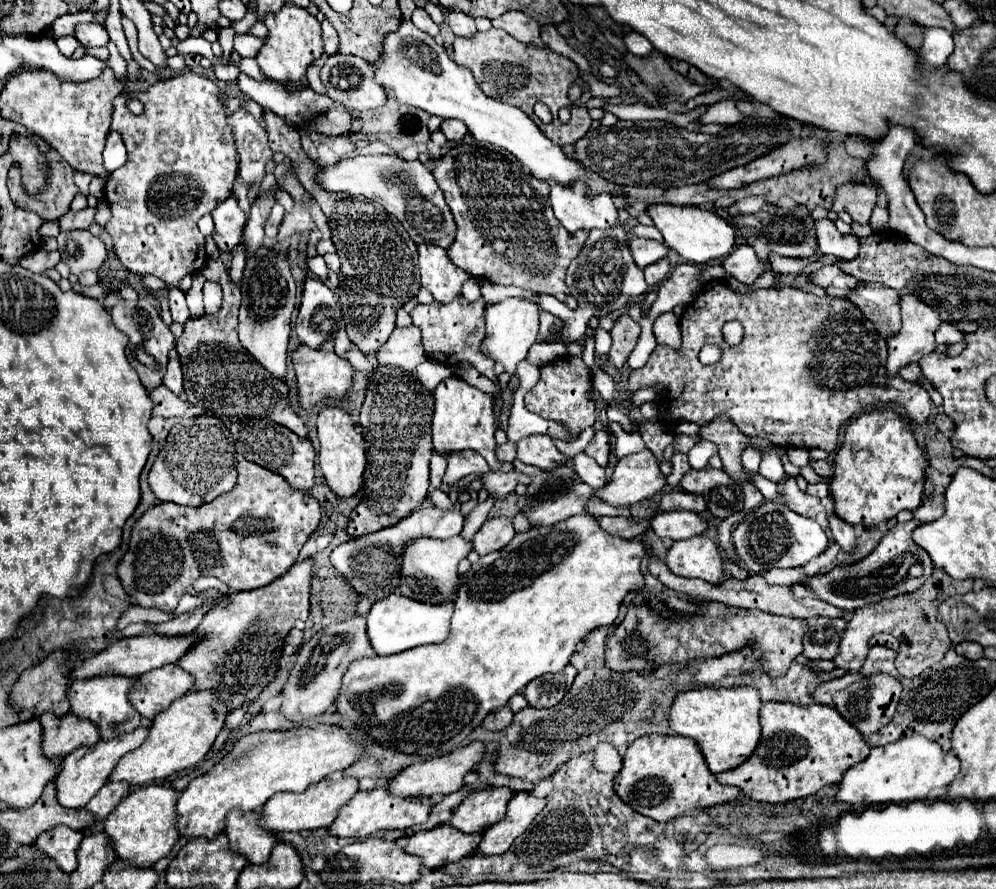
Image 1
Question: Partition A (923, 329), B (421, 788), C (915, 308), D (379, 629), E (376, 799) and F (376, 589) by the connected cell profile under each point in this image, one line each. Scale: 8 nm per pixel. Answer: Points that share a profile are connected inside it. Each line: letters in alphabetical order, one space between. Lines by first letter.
A C
B
D
E
F

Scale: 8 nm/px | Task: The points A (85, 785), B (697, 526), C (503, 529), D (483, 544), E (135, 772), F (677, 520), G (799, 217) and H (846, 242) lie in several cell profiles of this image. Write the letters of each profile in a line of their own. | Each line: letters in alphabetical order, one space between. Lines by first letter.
A
B F
C D
E
G
H

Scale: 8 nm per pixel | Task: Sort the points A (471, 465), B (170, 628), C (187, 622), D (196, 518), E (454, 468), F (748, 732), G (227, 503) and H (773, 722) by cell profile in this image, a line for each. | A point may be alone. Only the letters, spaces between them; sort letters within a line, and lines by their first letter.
A E
B C
D G
F
H

